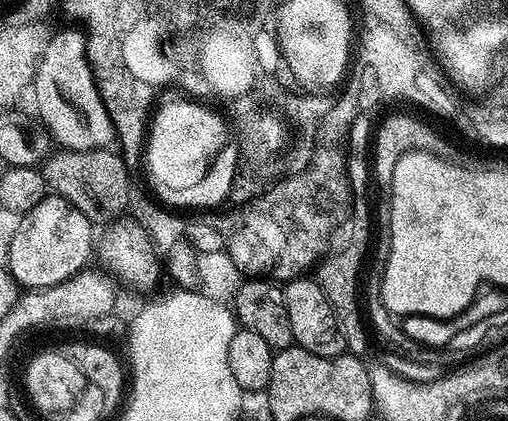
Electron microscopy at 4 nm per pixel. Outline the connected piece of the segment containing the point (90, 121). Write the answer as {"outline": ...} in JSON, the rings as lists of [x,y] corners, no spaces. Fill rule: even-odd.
{"outline":[[[77,26],[69,27],[73,28],[54,31],[47,42],[31,96],[45,123],[44,131],[50,137],[53,135],[61,148],[84,152],[92,148],[107,148],[114,143],[115,129],[93,81],[93,67],[89,65],[89,55],[85,53],[84,31]]]}

